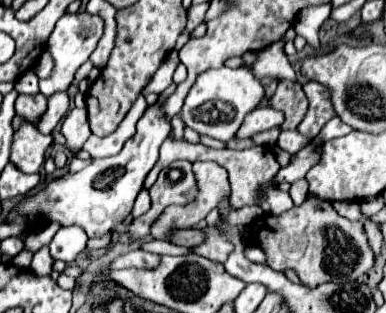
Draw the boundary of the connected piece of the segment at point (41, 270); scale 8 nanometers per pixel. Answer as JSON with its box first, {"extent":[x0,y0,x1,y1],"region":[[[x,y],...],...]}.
{"extent":[30,247,52,275],"region":[[[42,247],[34,259],[32,259],[32,265],[30,265],[30,271],[38,273],[38,275],[50,275],[52,273],[52,257],[50,257],[50,251],[48,247]]]}

